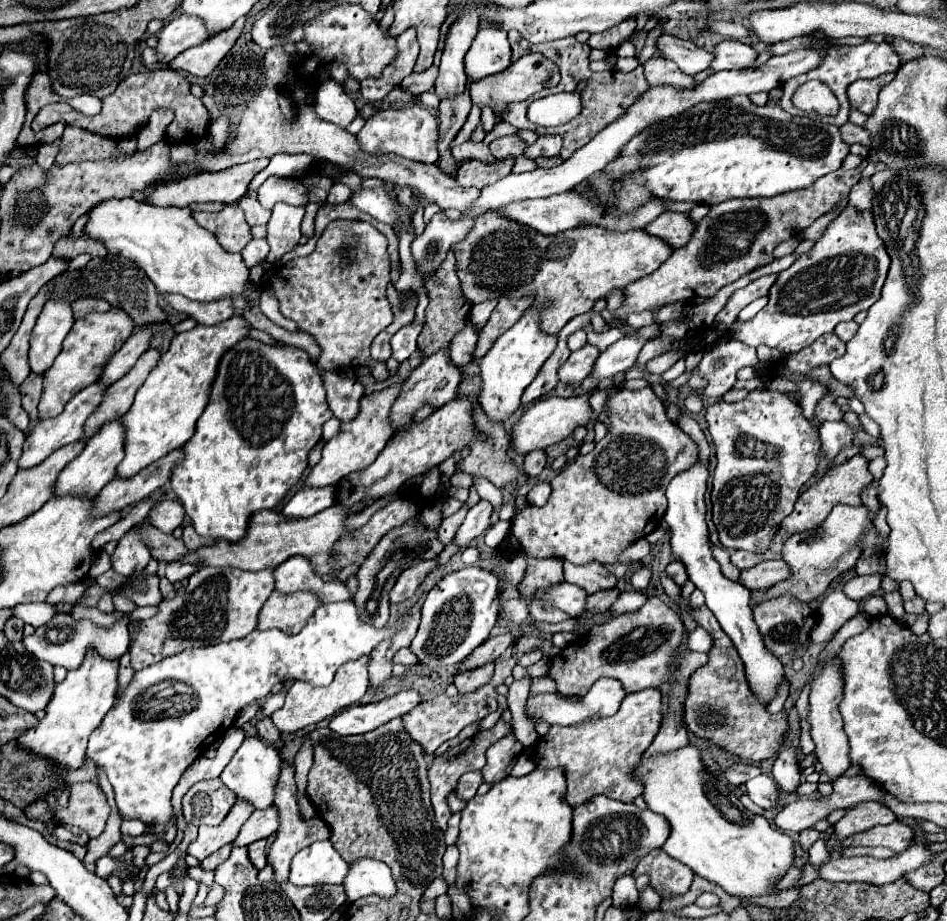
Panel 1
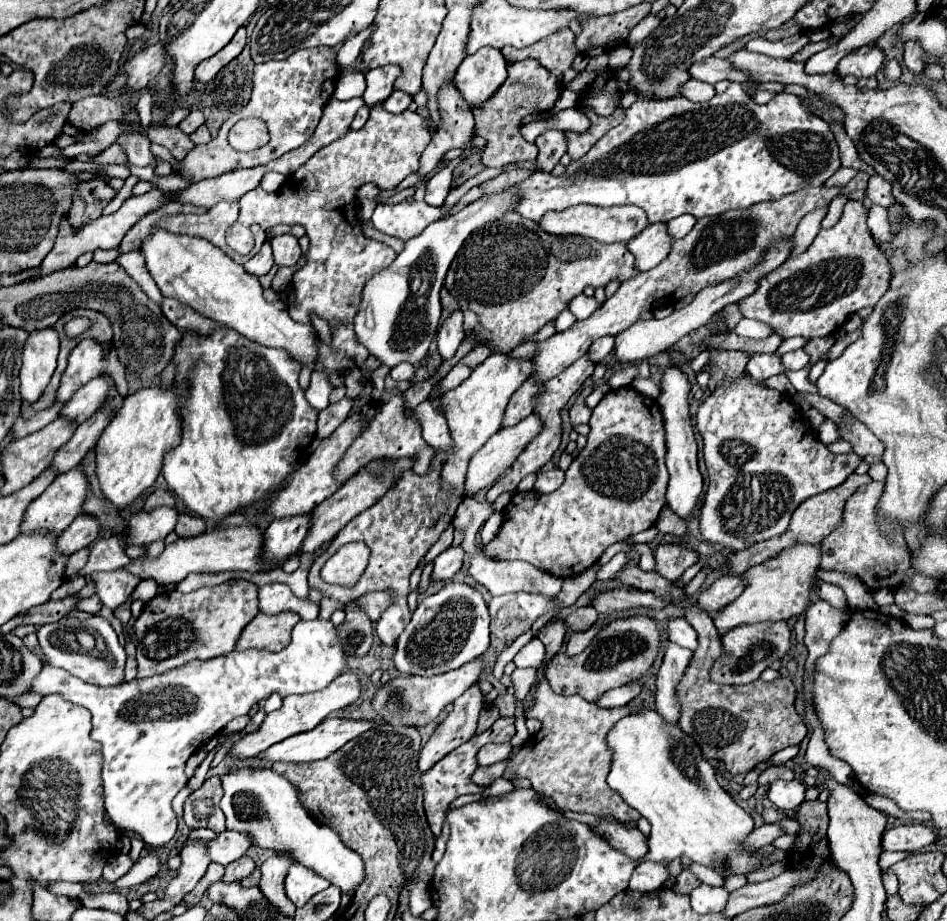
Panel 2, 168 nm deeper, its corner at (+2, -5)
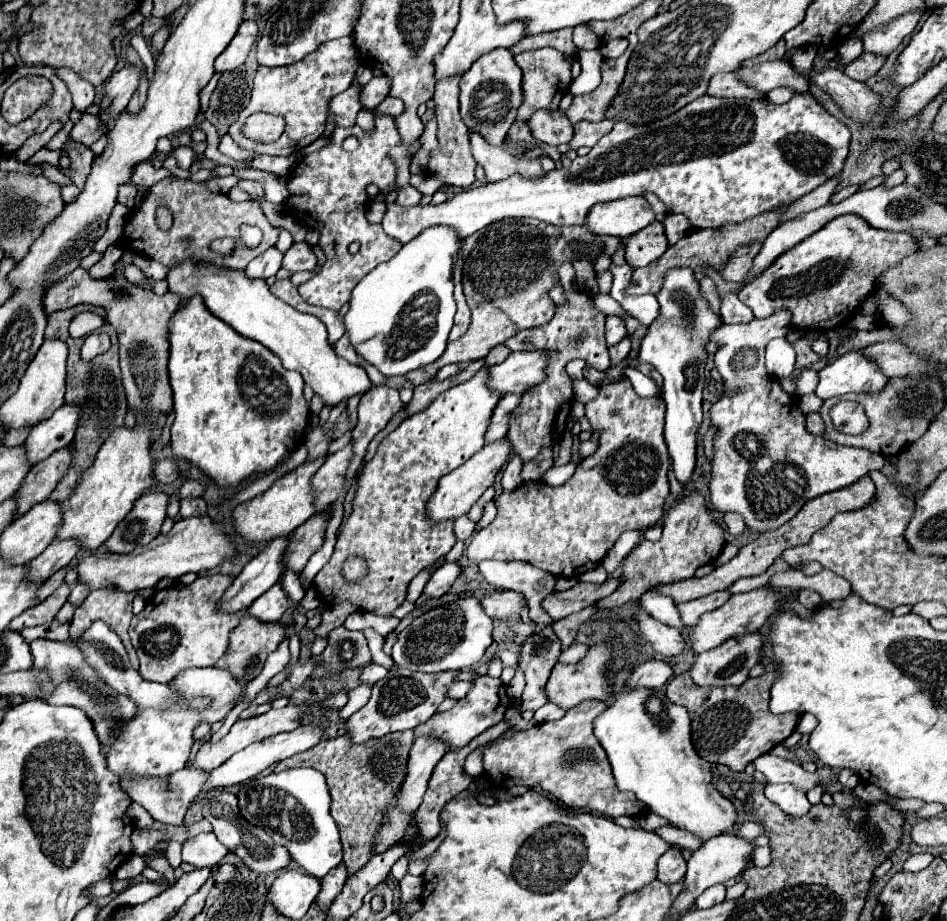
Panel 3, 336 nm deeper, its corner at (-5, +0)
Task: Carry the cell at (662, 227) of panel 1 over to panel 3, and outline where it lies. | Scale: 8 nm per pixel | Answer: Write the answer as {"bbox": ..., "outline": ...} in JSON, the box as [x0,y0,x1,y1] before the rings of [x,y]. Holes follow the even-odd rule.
{"bbox":[626,221,668,267],"outline":[[[654,221],[640,233],[634,233],[626,239],[626,261],[630,267],[646,267],[648,263],[656,261],[668,249],[668,239],[664,233],[664,225]]]}

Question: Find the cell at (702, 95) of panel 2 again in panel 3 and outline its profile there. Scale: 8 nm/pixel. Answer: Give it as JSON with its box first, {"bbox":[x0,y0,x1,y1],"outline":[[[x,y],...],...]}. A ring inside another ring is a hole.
{"bbox":[708,73,764,99],"outline":[[[716,73],[708,83],[708,93],[714,97],[750,97],[750,99],[764,97],[764,93],[746,87],[732,73]]]}

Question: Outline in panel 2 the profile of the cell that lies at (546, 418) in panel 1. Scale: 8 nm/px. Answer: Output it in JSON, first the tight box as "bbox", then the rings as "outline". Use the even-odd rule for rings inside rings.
{"bbox":[463,416,541,496],"outline":[[[527,416],[525,420],[521,420],[519,424],[511,426],[511,428],[501,428],[497,434],[493,434],[469,460],[469,468],[467,468],[467,476],[465,476],[465,484],[463,484],[463,496],[475,496],[479,490],[491,488],[495,484],[495,480],[511,466],[511,462],[517,458],[517,454],[521,454],[521,450],[525,450],[525,446],[531,442],[533,436],[537,436],[537,430],[541,428],[541,422],[537,422],[537,418]]]}

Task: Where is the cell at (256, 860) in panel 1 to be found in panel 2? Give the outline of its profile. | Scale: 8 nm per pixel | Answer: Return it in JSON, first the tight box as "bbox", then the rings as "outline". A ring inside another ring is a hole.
{"bbox":[223,856,255,882],"outline":[[[249,856],[239,858],[237,862],[231,862],[229,866],[225,866],[225,874],[223,874],[223,882],[237,882],[245,876],[249,876],[255,870],[255,862]]]}

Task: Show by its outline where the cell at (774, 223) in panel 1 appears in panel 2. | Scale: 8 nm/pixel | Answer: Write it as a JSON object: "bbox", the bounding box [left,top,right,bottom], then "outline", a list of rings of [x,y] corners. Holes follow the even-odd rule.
{"bbox":[531,188,841,384],"outline":[[[809,188],[799,190],[797,194],[789,194],[781,200],[771,202],[759,202],[745,210],[733,210],[725,212],[717,218],[701,218],[693,226],[693,230],[671,244],[669,256],[655,268],[647,272],[639,272],[637,276],[625,280],[621,288],[605,300],[605,304],[591,314],[587,320],[575,322],[569,330],[557,332],[551,338],[539,342],[535,354],[531,356],[533,370],[531,378],[535,378],[537,384],[543,384],[567,366],[571,366],[581,354],[589,350],[589,346],[601,338],[601,336],[617,336],[621,330],[627,330],[631,324],[635,324],[645,310],[657,310],[659,306],[667,305],[667,300],[674,304],[687,294],[697,294],[701,288],[733,278],[737,272],[747,270],[749,266],[755,266],[759,258],[765,254],[767,246],[773,242],[773,238],[793,234],[799,220],[821,206],[829,206],[829,202],[841,194],[841,188]]]}

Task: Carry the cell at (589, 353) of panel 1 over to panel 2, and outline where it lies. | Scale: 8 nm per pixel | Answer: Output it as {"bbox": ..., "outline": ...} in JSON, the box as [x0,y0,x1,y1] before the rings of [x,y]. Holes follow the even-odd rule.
{"bbox":[589,336,615,362],"outline":[[[603,336],[603,338],[595,340],[595,342],[591,344],[591,348],[589,348],[589,354],[591,354],[593,362],[605,360],[605,356],[611,354],[613,346],[615,346],[615,336]]]}

